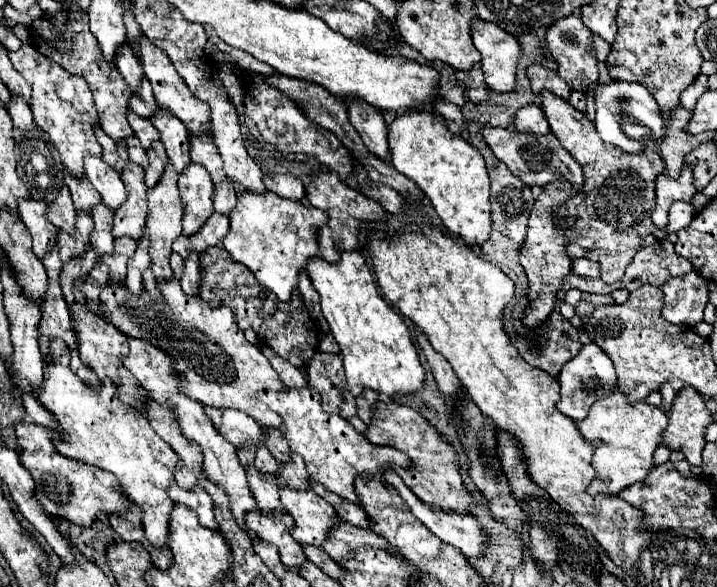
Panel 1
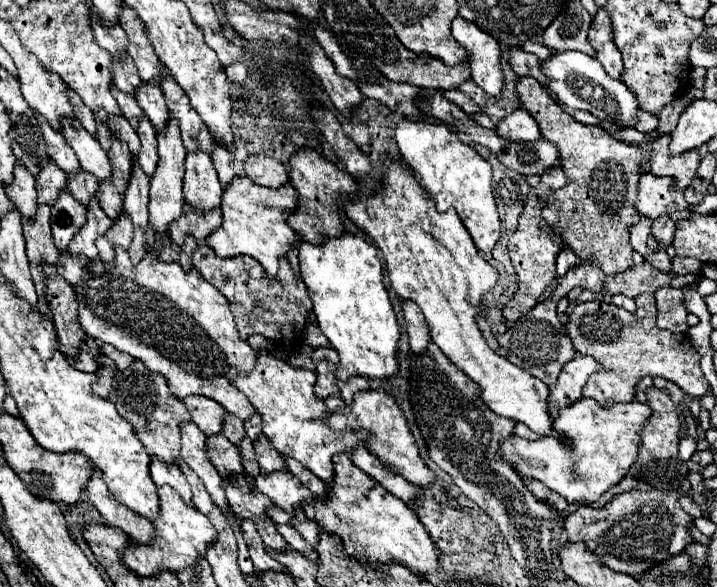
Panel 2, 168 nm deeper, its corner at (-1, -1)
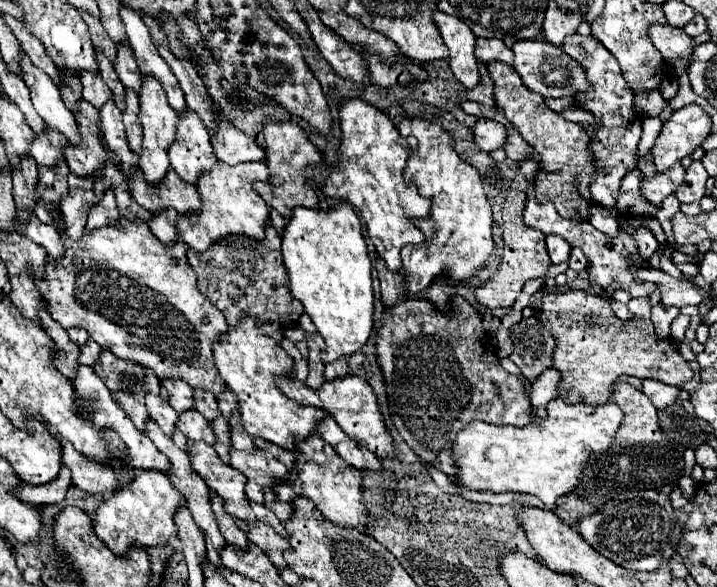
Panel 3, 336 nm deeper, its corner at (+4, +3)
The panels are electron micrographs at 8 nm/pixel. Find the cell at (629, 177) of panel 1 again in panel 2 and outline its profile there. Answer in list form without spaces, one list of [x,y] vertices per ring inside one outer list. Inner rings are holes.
[[[520,78],[518,80],[518,96],[522,100],[522,106],[534,116],[534,120],[540,124],[542,138],[550,140],[558,146],[562,156],[562,170],[568,178],[568,184],[548,196],[548,202],[544,206],[544,220],[546,224],[562,236],[564,244],[576,252],[582,260],[592,260],[606,276],[620,274],[634,266],[632,262],[632,244],[630,244],[630,226],[634,226],[640,220],[640,214],[636,212],[636,188],[638,180],[642,176],[642,166],[646,164],[646,152],[636,144],[626,144],[616,138],[612,138],[604,128],[580,124],[570,114],[566,114],[560,104],[556,104],[544,86],[536,78]]]

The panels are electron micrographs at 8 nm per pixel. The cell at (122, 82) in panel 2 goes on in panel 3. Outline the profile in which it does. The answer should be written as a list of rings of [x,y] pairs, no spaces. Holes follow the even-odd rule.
[[[81,12],[81,16],[83,16],[83,20],[85,20],[87,26],[89,26],[89,34],[91,34],[93,46],[99,48],[99,50],[113,62],[113,60],[115,60],[115,42],[113,42],[113,40],[107,36],[107,32],[103,30],[99,18],[95,18],[95,16],[87,16],[85,12]]]

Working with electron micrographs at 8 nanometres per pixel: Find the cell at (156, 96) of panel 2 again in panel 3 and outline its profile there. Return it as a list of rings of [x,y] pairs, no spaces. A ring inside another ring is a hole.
[[[125,42],[117,44],[117,58],[115,58],[113,66],[125,88],[131,88],[135,92],[141,90],[141,72],[139,72],[139,66],[135,62],[135,56],[133,56],[133,50],[129,48],[129,44],[125,44]]]

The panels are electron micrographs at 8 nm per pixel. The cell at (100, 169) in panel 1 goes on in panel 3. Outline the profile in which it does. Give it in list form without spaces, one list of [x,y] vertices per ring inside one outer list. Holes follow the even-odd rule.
[[[21,52],[21,72],[31,92],[31,102],[39,112],[39,116],[43,118],[43,122],[51,128],[57,128],[71,144],[79,144],[81,134],[77,130],[75,116],[71,110],[65,108],[59,96],[59,88],[43,70],[33,66],[33,62],[25,52]]]

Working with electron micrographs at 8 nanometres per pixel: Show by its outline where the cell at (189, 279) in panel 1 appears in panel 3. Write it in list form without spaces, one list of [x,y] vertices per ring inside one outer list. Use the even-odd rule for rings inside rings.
[[[161,208],[159,212],[151,214],[151,218],[147,220],[147,226],[151,228],[151,232],[165,244],[165,246],[171,246],[175,242],[179,242],[179,236],[177,236],[177,212],[173,208]]]

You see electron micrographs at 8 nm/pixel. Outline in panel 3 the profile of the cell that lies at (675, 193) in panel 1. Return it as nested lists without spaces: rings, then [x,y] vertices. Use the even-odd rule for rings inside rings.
[[[639,168],[627,172],[627,176],[621,180],[621,190],[615,202],[615,208],[619,212],[619,216],[623,218],[631,218],[631,216],[655,216],[657,214],[657,206],[651,206],[647,200],[643,200],[643,196],[639,194],[639,186],[641,186],[641,172]]]

